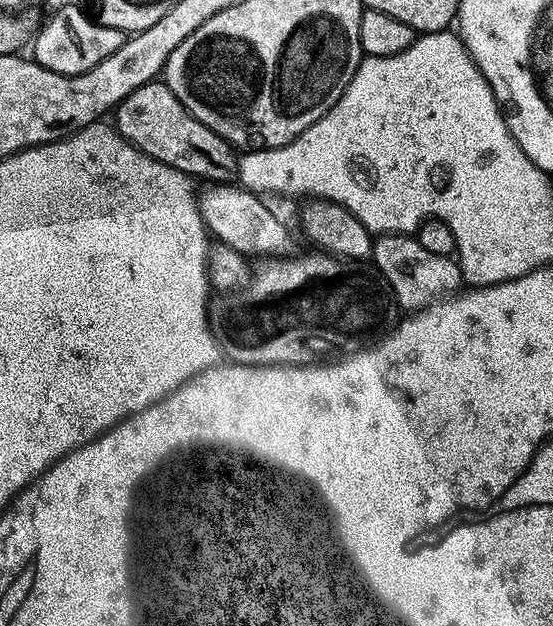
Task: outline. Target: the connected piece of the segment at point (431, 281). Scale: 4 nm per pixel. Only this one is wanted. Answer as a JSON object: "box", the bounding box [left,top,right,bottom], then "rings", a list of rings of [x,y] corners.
{"box":[370,234,464,312],"rings":[[[410,234],[378,235],[374,239],[370,257],[374,269],[383,275],[387,287],[395,294],[396,303],[402,309],[404,306],[407,312],[422,310],[432,302],[454,295],[464,285],[463,270],[454,257],[434,255]]]}

